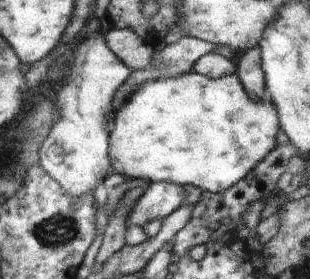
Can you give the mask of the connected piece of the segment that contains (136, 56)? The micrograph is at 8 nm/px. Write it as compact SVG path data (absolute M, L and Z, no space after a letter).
M106 28L105 44L109 50L122 60L131 70L144 69L156 52L138 38L131 29Z

